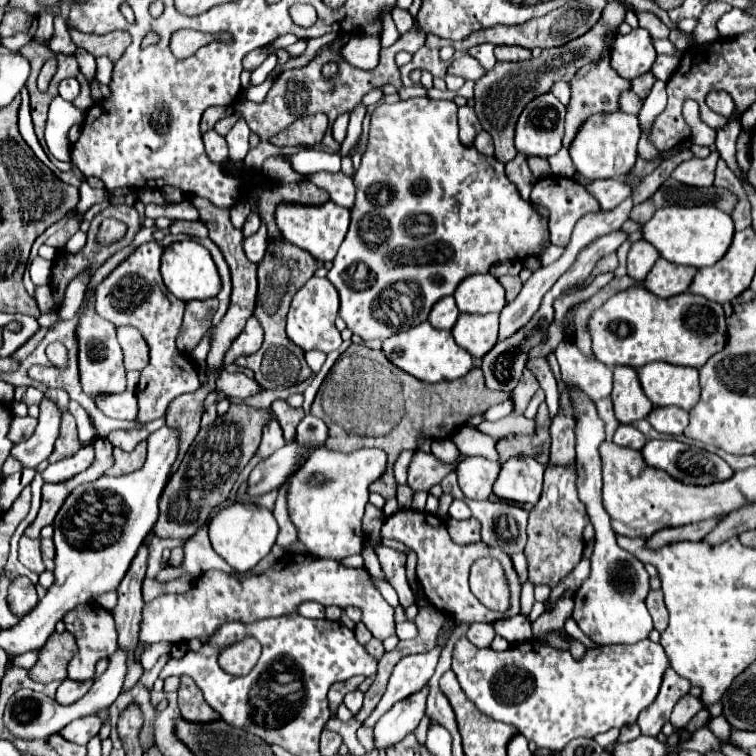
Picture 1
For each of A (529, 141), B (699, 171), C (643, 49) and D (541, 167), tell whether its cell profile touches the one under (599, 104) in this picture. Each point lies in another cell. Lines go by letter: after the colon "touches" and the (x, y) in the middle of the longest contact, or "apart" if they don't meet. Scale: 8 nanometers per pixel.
A: touches (564, 126)
B: apart
C: touches (616, 70)
D: apart

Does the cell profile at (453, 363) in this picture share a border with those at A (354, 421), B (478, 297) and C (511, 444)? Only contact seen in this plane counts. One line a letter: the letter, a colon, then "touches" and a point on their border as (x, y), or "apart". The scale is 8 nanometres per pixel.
A: touches (414, 376)
B: apart
C: apart

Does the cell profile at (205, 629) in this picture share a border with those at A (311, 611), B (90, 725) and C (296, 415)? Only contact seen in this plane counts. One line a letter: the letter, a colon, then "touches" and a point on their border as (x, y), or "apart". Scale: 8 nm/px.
A: touches (311, 601)
B: apart
C: apart

